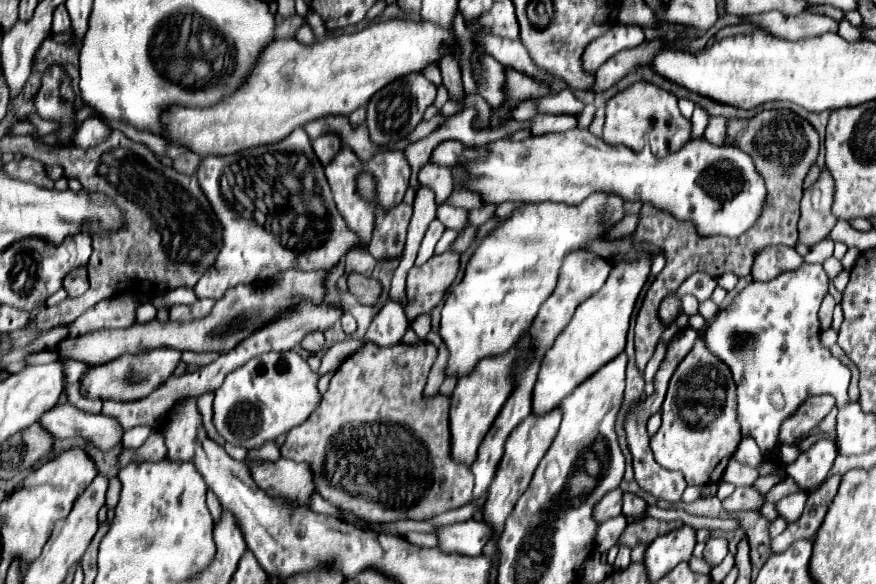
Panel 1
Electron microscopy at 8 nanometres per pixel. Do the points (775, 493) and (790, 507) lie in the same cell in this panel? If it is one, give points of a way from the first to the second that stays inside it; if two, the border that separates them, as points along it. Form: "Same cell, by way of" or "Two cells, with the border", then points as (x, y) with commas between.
Two cells, with the border (774, 504), (776, 504), (778, 500), (784, 498), (784, 496), (804, 491)

